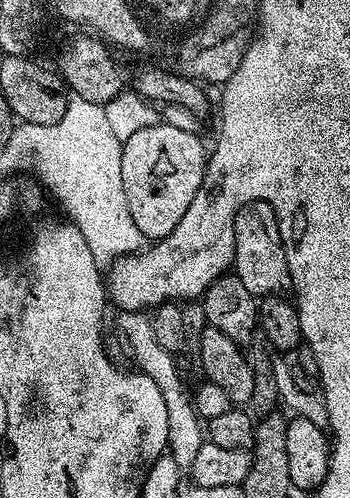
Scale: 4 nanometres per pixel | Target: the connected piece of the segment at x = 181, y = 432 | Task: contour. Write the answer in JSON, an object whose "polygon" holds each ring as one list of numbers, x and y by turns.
{"polygon":[[123,312,118,315,119,330,123,333,123,338,127,341,127,346,131,349,131,354,135,357,135,362,142,373,148,374,161,388,161,396,165,399,165,408,169,411,169,436,167,444,169,453,174,458,180,460,193,460,197,452,202,448,205,441,205,426,197,413,196,403,193,401,192,391,177,374,177,368,174,366,174,357,161,344,157,344,157,336,153,336,151,319,143,312]]}

